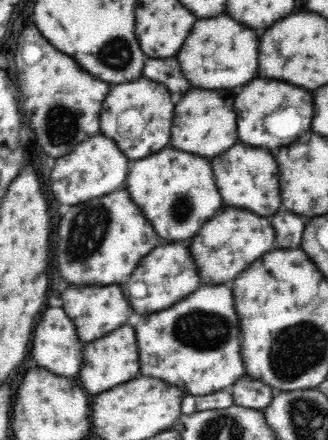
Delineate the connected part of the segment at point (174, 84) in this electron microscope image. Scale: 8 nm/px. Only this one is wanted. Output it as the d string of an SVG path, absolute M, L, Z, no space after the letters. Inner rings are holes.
M165 57L165 59L147 59L147 67L143 71L145 77L163 81L171 91L189 91L191 83L183 75L177 57Z

